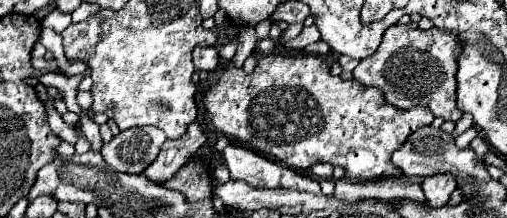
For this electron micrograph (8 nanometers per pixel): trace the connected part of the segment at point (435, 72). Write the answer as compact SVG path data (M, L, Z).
M394 25L386 29L378 49L358 63L352 71L354 79L366 87L378 87L386 95L386 103L398 109L412 109L416 105L428 107L436 117L444 121L458 121L462 111L456 107L456 57L460 45L456 33L444 33L438 29L410 29L406 25Z

